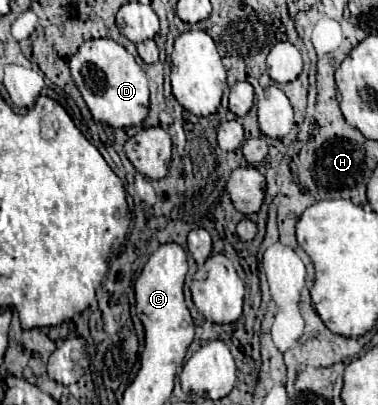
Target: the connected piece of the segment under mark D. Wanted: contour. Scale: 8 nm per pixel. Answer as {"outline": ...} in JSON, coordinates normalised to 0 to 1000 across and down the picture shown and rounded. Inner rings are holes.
{"outline":[[[294,94],[225,99],[183,153],[198,212],[214,227],[246,291],[299,316],[368,311],[394,267],[394,198],[357,143]]]}

